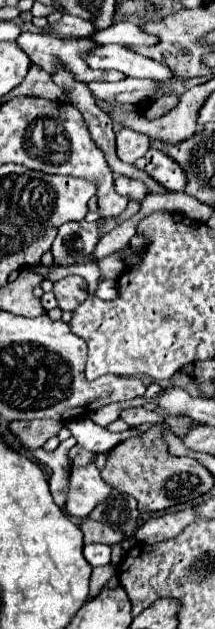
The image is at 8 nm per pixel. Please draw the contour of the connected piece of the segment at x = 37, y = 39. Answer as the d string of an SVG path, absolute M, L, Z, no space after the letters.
M22 33L18 37L18 45L26 51L30 61L40 65L46 73L56 73L58 67L64 67L74 75L76 81L85 84L116 82L124 77L120 71L94 71L84 65L80 49L88 49L88 45L92 45L90 39L60 39L38 33Z

